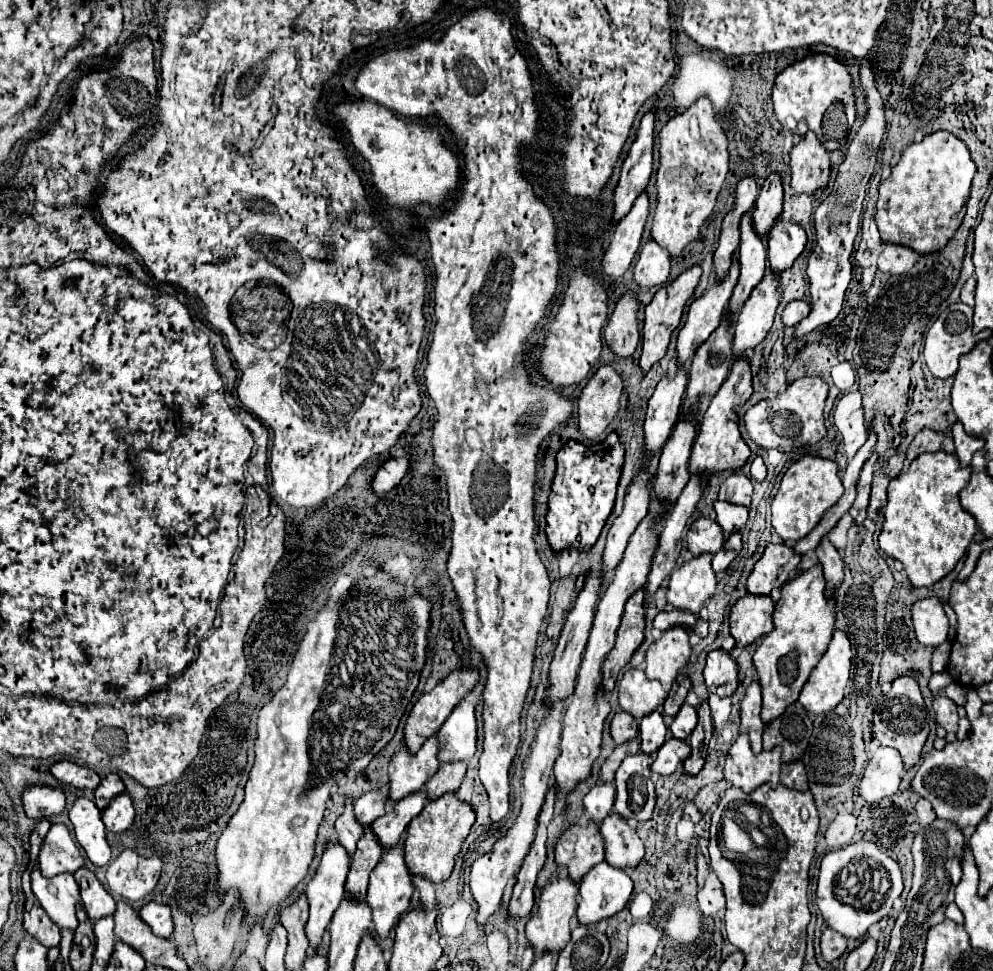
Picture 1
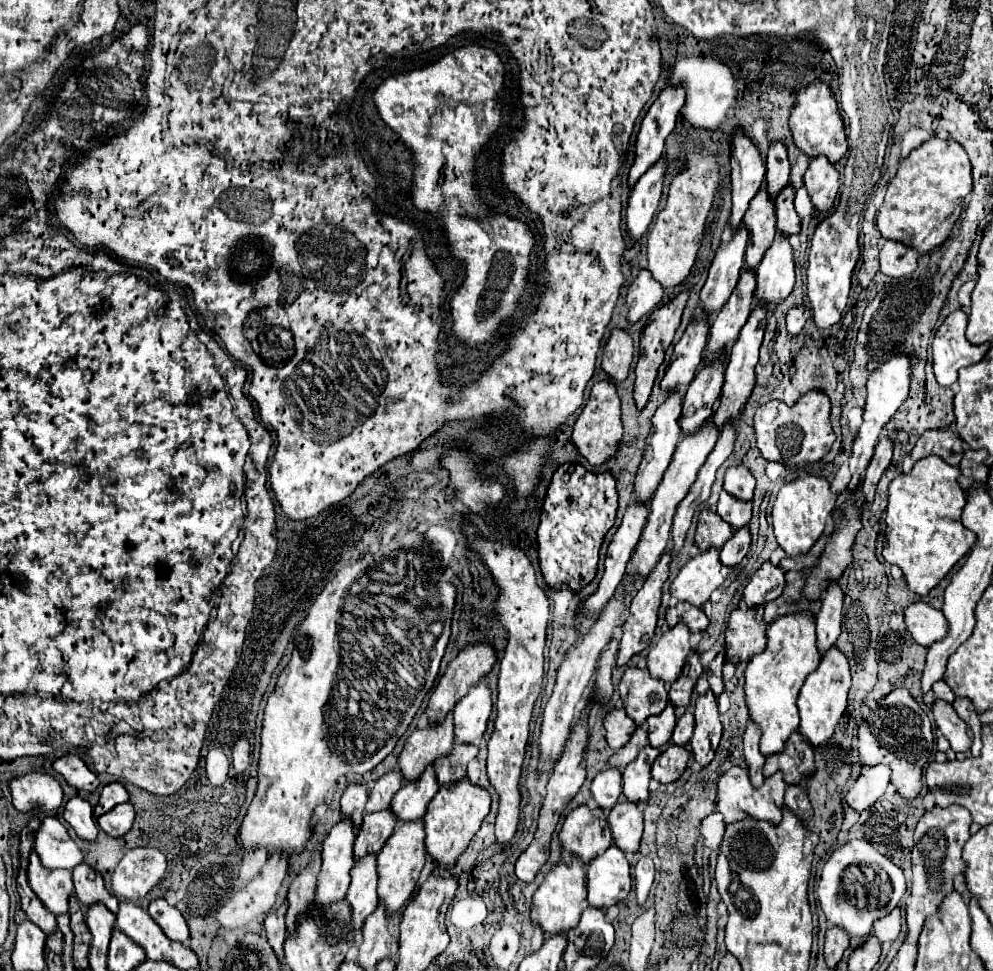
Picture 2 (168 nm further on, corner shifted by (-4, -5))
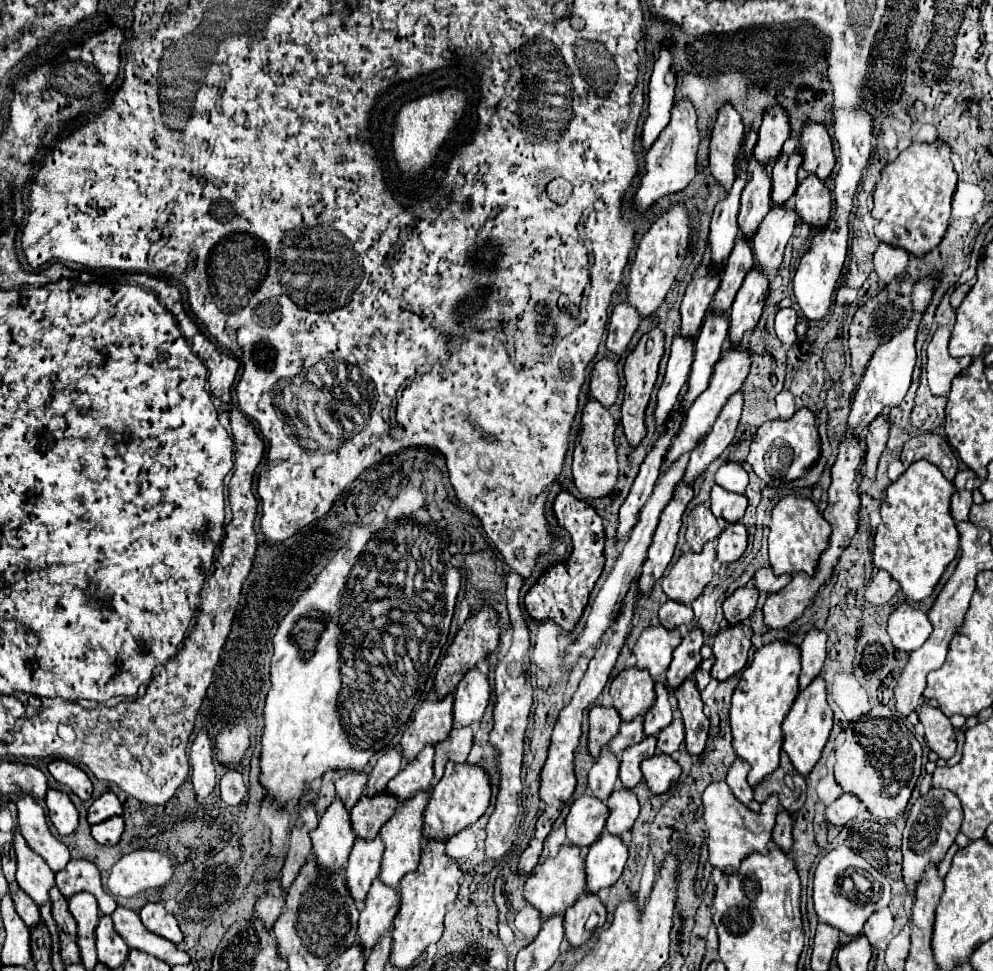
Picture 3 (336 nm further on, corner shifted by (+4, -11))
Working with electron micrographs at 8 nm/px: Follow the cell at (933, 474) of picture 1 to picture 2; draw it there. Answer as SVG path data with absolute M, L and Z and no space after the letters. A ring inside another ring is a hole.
M926 457L924 461L918 461L910 473L902 473L890 483L882 557L890 565L902 569L908 589L920 597L928 595L976 541L976 535L960 523L966 493L962 491L958 477L958 467L940 461L940 457Z

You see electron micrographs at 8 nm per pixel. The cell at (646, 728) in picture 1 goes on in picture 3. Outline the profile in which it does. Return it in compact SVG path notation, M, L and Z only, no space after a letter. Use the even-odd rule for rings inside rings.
M656 685L656 703L652 711L644 715L644 735L652 737L658 735L664 727L672 723L672 707L668 703L668 689L666 685Z

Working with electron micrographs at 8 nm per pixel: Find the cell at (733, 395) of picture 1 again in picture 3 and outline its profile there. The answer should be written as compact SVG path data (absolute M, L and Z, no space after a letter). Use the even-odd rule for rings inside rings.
M752 269L746 275L744 285L740 287L730 311L728 339L732 347L738 347L742 343L744 333L756 329L766 297L768 297L768 279L764 279L760 271Z

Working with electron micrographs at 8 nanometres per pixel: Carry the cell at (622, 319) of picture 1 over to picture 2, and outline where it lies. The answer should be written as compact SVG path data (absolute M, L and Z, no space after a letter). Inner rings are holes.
M614 329L612 337L608 339L608 343L604 347L602 371L618 383L624 381L628 377L632 355L634 355L632 337L622 329Z

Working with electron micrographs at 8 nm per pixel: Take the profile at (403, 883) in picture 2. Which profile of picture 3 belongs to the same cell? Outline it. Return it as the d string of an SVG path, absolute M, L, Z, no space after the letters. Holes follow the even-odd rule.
M418 793L410 801L404 801L398 805L392 819L380 829L380 839L384 843L384 857L380 867L380 881L388 887L398 887L402 877L410 871L416 871L420 863L420 839L422 839L422 811L428 803L428 793Z

